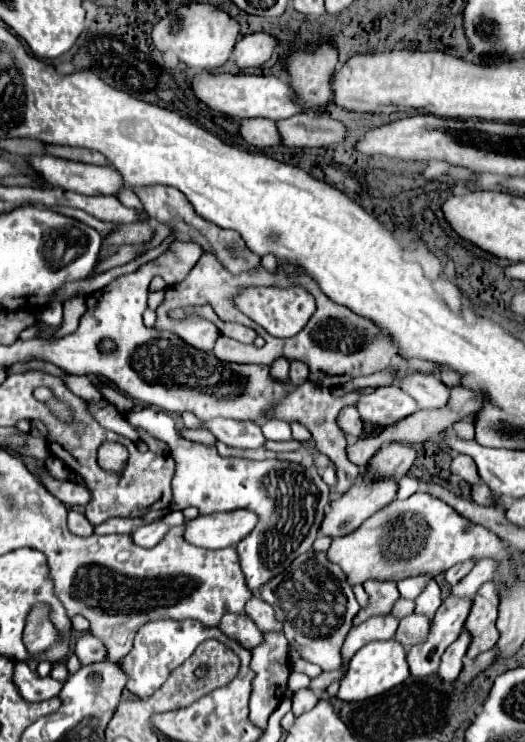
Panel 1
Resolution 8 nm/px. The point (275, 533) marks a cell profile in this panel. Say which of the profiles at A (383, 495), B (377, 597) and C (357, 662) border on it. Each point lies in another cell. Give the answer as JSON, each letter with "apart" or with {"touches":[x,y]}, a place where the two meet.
{"A":{"touches":[321,523]},"B":"apart","C":"apart"}

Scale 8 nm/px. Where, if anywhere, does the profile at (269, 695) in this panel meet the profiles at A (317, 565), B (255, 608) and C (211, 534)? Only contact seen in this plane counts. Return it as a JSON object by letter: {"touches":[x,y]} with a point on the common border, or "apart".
{"A":{"touches":[285,637]},"B":{"touches":[272,630]},"C":"apart"}

